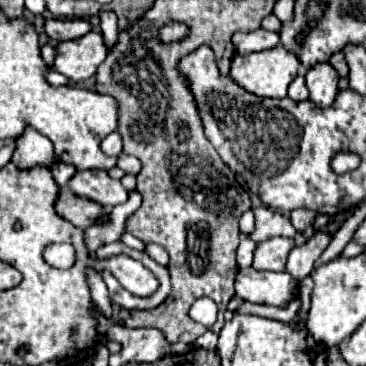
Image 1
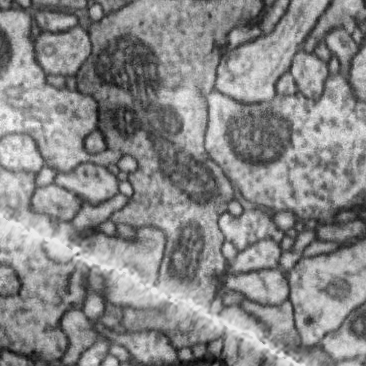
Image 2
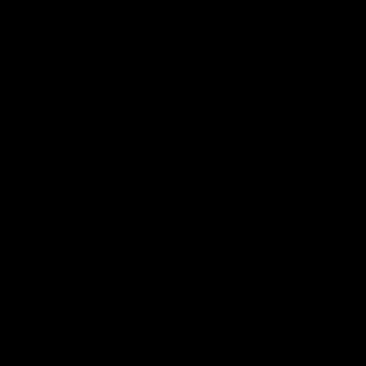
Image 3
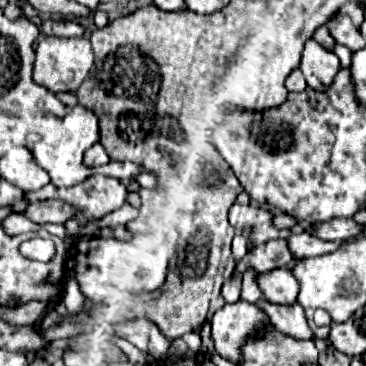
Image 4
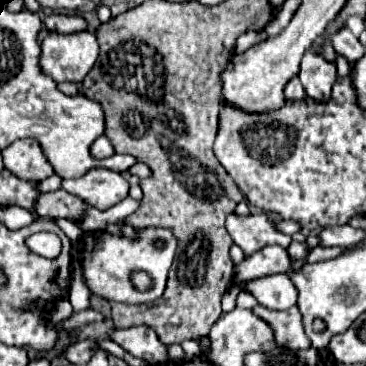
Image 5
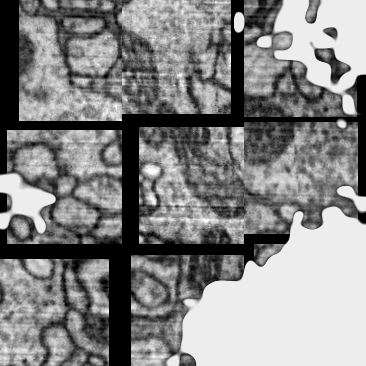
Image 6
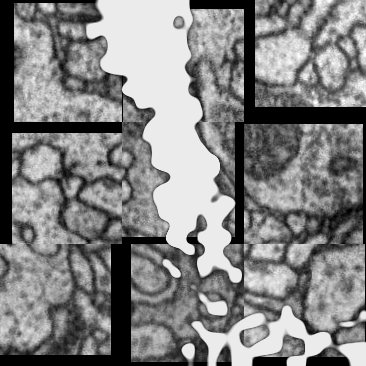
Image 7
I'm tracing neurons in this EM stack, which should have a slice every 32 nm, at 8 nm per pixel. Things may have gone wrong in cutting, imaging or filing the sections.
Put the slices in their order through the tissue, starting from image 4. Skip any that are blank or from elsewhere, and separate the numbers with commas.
4, 5, 2, 6, 7, 1

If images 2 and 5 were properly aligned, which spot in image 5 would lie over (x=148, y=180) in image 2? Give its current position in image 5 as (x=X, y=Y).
(x=157, y=185)

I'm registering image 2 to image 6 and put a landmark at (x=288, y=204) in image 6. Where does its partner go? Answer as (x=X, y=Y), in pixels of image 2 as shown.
(x=288, y=209)

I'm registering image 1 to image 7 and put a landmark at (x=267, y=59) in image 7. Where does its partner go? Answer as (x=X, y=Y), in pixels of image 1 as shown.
(x=256, y=74)

